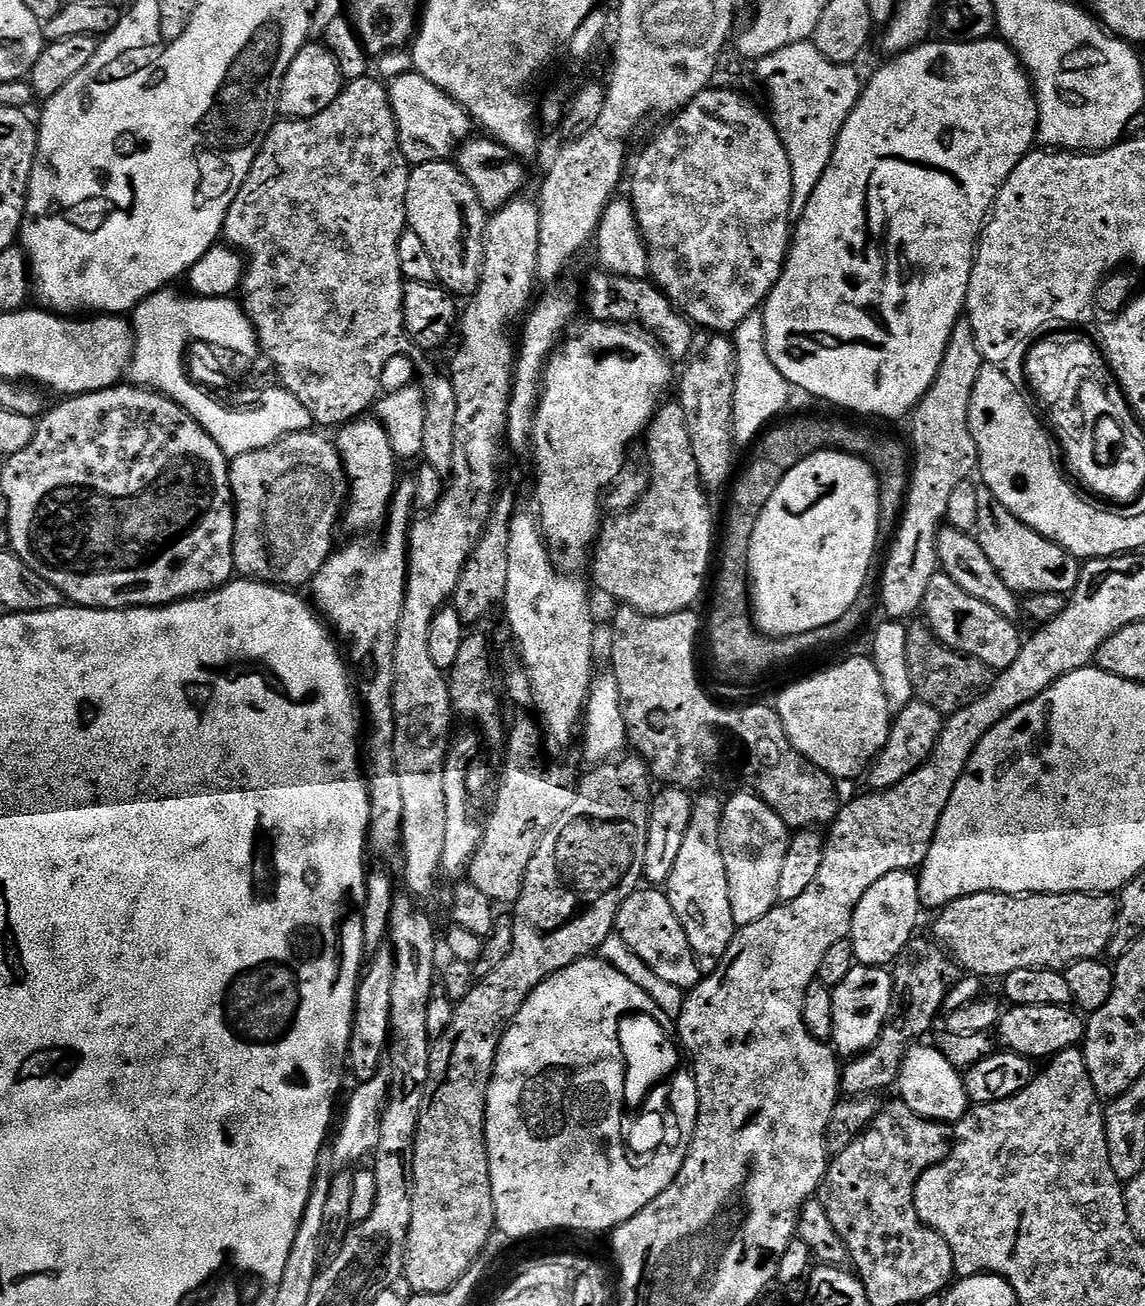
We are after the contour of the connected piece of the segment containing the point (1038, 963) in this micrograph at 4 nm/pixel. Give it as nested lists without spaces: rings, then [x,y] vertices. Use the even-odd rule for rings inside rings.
[[[979,892],[939,909],[931,935],[957,969],[973,976],[1003,978],[1014,970],[1063,970],[1076,960],[1094,960],[1107,953],[1117,907],[1111,895],[1091,892],[1053,896]]]

